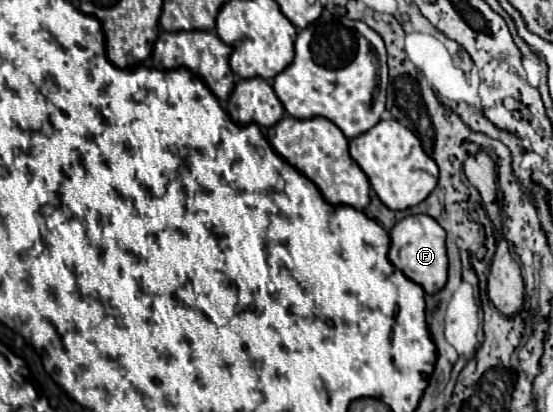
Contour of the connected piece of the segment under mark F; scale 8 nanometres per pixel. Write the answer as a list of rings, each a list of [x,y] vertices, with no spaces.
[[[426,214],[408,216],[392,228],[390,234],[390,262],[402,270],[410,280],[420,284],[424,292],[436,294],[444,288],[448,280],[448,256],[446,256],[446,230]]]

